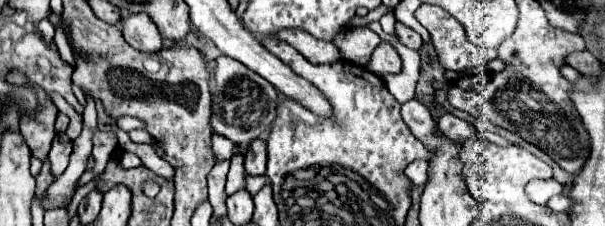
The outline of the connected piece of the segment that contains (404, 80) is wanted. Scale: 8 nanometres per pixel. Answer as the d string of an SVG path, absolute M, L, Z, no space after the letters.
M379 21L371 22L367 25L368 28L371 28L376 34L381 36L383 40L391 42L397 50L399 50L399 56L403 58L403 68L401 72L397 74L385 74L383 80L389 88L389 92L393 96L397 96L397 102L407 102L409 98L413 98L415 94L415 84L419 80L419 68L421 68L421 56L417 50L411 50L399 42L395 42L391 36L383 34L383 30L379 24Z

